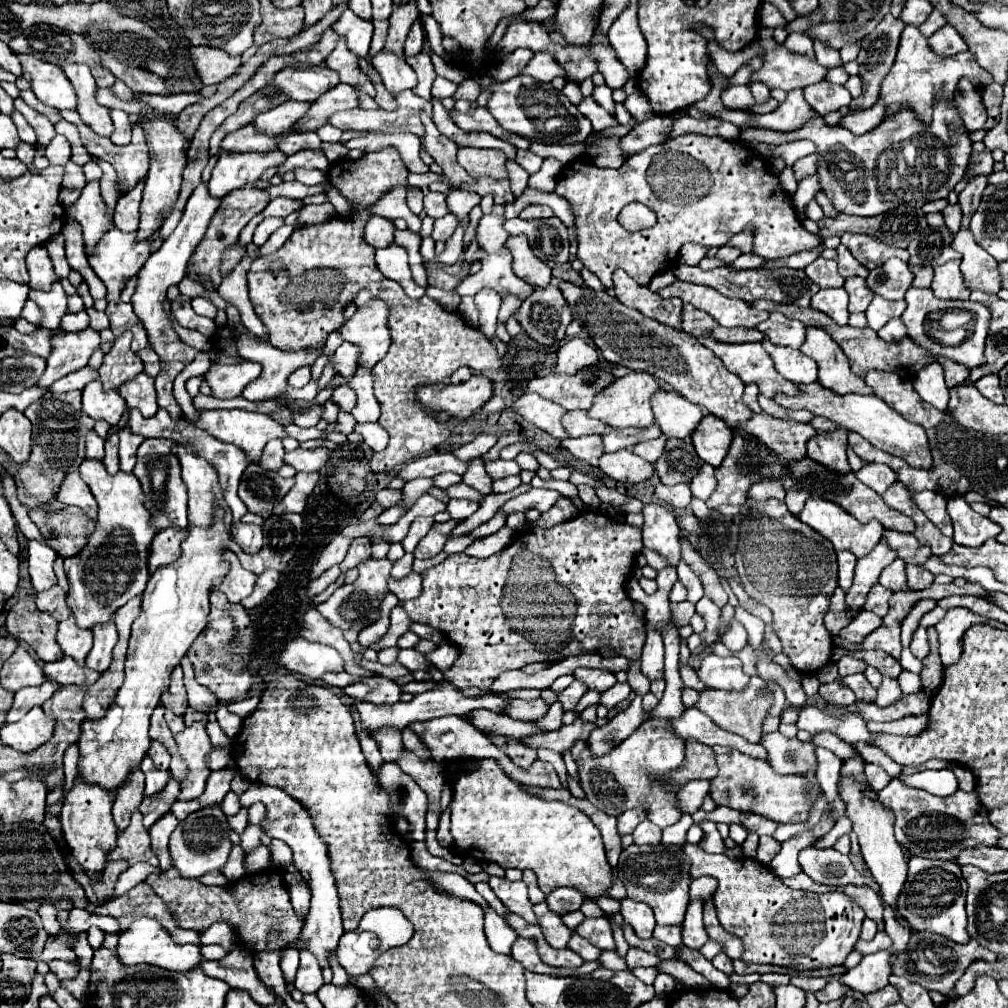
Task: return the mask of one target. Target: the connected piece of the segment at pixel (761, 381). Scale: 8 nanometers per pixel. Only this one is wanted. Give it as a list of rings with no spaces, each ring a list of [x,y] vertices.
[[[701,337],[701,343],[711,349],[725,365],[725,369],[737,375],[745,385],[755,383],[767,397],[775,393],[797,395],[797,387],[775,371],[771,357],[763,351],[761,343],[721,343],[711,337]]]

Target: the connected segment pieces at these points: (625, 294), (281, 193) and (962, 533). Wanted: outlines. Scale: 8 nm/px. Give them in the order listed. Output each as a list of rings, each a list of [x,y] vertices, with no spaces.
[[[621,269],[613,273],[613,291],[615,291],[615,297],[623,305],[635,307],[643,315],[653,317],[663,325],[679,327],[679,323],[681,323],[681,305],[683,305],[679,297],[661,299],[657,293],[649,291],[649,287],[639,285],[635,279],[631,279]]]
[[[283,181],[283,183],[279,183],[279,185],[269,185],[267,189],[259,189],[259,187],[255,187],[255,185],[251,183],[251,185],[243,185],[241,189],[231,191],[229,195],[225,195],[225,197],[221,199],[221,205],[219,205],[219,209],[215,211],[215,215],[213,215],[213,219],[211,219],[211,225],[209,225],[207,231],[205,231],[205,237],[201,239],[199,247],[195,247],[195,253],[191,255],[191,261],[187,263],[189,273],[199,275],[199,277],[204,276],[205,278],[209,278],[210,285],[205,286],[205,288],[209,291],[217,290],[222,281],[219,271],[221,253],[223,253],[229,245],[233,245],[233,243],[237,241],[239,231],[241,231],[257,213],[261,213],[271,199],[275,199],[275,197],[305,199],[305,197],[309,197],[309,195],[321,193],[321,189],[323,189],[321,185],[309,187],[309,185],[303,185],[303,183],[299,183],[299,181],[289,181],[289,183]]]
[[[951,497],[947,501],[947,511],[953,519],[955,535],[953,541],[965,547],[979,547],[989,537],[997,537],[1001,527],[991,519],[975,513],[961,497]]]

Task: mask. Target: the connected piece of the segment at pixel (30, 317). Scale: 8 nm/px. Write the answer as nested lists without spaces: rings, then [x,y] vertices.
[[[27,299],[27,303],[25,303],[25,307],[23,307],[23,311],[21,311],[21,317],[25,317],[27,321],[31,321],[31,323],[35,323],[35,325],[39,325],[39,321],[41,321],[41,317],[43,317],[43,313],[41,313],[41,309],[37,307],[37,303],[35,303],[35,301],[31,301],[31,299]]]

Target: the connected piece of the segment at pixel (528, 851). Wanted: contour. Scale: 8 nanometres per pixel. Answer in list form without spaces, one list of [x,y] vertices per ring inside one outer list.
[[[485,759],[473,765],[473,771],[467,773],[465,765],[457,767],[457,775],[453,775],[453,801],[451,801],[451,835],[455,839],[455,847],[459,855],[471,857],[475,861],[493,861],[503,869],[531,869],[537,875],[539,889],[549,895],[557,887],[573,887],[585,895],[585,899],[597,899],[607,893],[613,885],[611,867],[605,857],[605,849],[601,843],[599,829],[591,823],[591,819],[561,801],[545,801],[525,793],[519,783],[511,781],[495,761]]]

